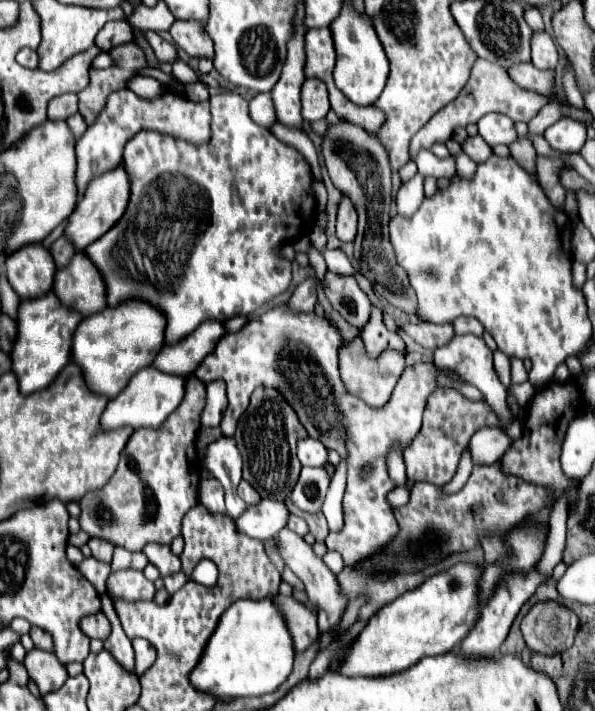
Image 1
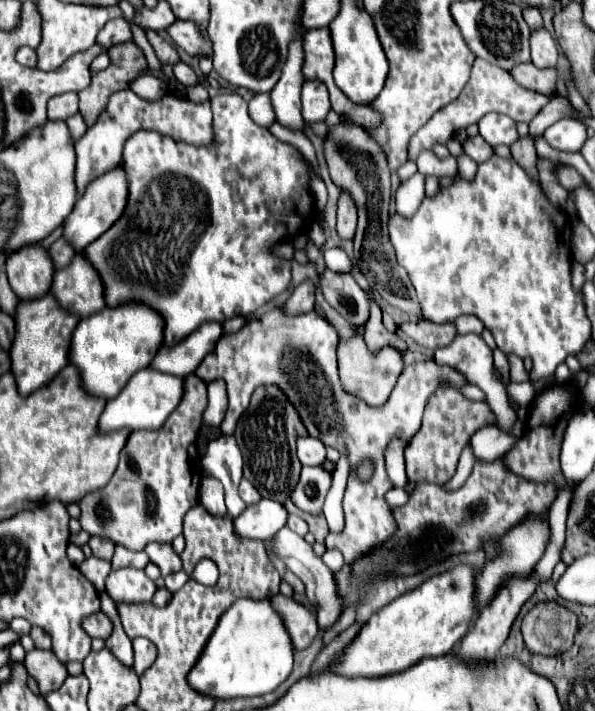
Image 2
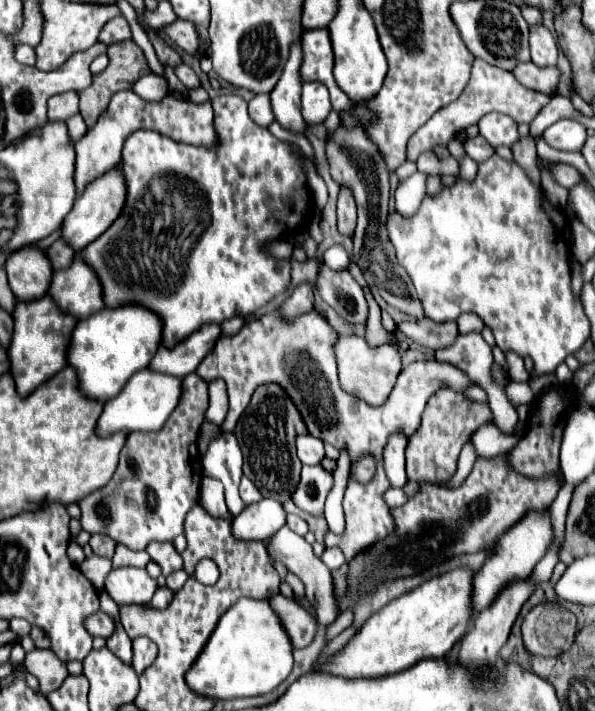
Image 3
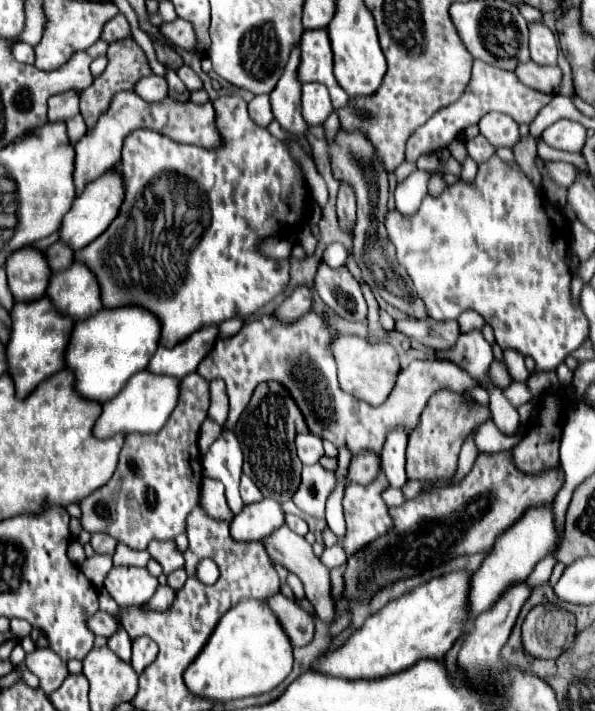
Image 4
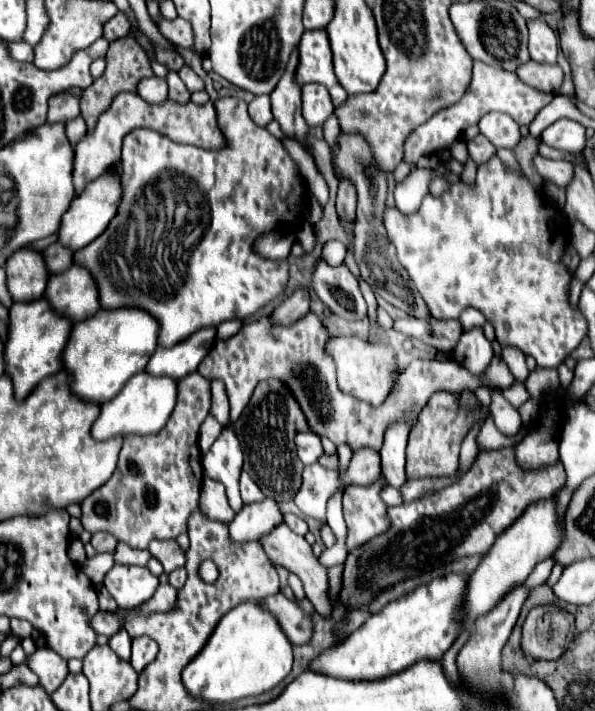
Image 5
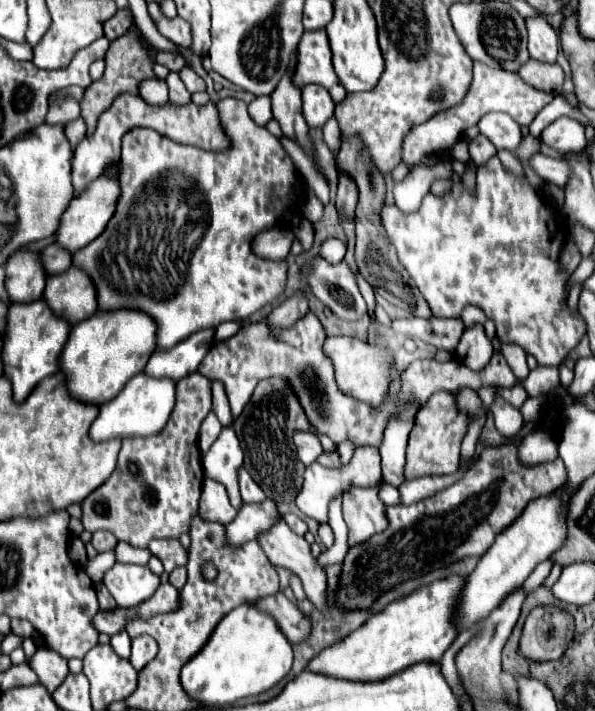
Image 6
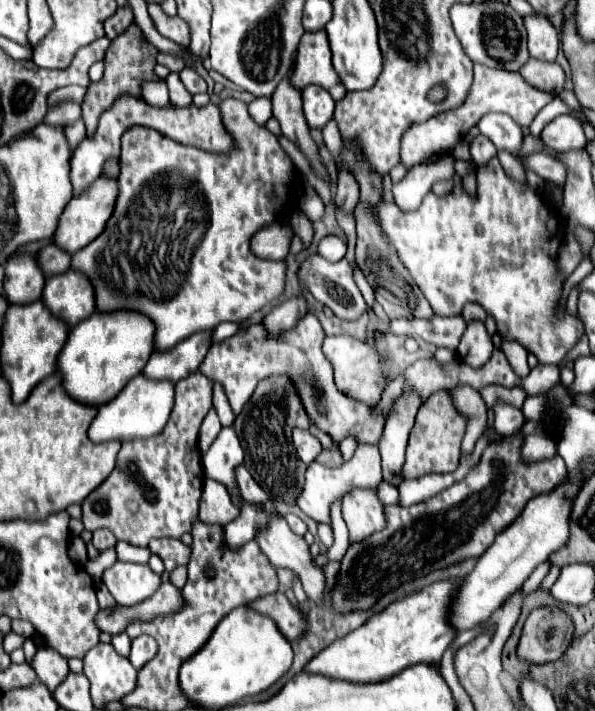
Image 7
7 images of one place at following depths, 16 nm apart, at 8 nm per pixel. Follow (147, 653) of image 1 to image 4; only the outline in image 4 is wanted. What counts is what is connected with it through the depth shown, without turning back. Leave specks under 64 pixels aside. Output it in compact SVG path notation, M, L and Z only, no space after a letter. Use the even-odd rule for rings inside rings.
M148 636L134 638L132 640L132 660L130 660L130 664L140 674L148 664L152 664L156 654L158 654L158 646L152 638L148 638Z

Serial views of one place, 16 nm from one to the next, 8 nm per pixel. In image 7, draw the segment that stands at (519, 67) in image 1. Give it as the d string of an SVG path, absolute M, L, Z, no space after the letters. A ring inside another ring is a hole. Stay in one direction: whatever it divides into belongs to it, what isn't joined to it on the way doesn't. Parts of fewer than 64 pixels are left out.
M530 58L522 68L520 74L524 80L528 80L534 88L540 88L544 92L550 92L558 96L564 88L564 70L558 62L546 62L546 60L536 60Z

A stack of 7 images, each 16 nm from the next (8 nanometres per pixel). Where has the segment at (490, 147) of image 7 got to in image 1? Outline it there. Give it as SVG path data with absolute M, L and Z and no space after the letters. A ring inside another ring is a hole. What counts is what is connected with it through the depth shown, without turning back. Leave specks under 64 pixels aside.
M472 136L472 138L466 138L462 142L462 150L476 162L484 162L492 156L492 148L488 144L484 144L484 138L482 136Z

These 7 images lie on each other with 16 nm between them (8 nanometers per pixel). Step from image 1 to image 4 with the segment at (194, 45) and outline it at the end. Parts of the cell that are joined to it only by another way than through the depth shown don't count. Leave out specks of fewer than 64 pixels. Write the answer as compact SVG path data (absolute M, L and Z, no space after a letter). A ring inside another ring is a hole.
M176 18L172 22L164 22L160 24L160 32L162 36L166 36L174 46L180 46L180 48L186 48L186 50L194 50L194 30L192 30L192 24L182 20L182 18Z

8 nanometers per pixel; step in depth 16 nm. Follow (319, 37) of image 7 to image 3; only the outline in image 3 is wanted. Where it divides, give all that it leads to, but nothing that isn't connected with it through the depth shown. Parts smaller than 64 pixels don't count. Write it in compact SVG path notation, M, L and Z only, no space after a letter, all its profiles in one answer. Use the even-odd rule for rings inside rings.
M326 28L320 30L304 30L302 34L302 68L300 78L302 82L322 82L330 90L332 108L336 112L350 108L348 96L336 88L336 80L332 74L334 56L332 56L332 44Z

